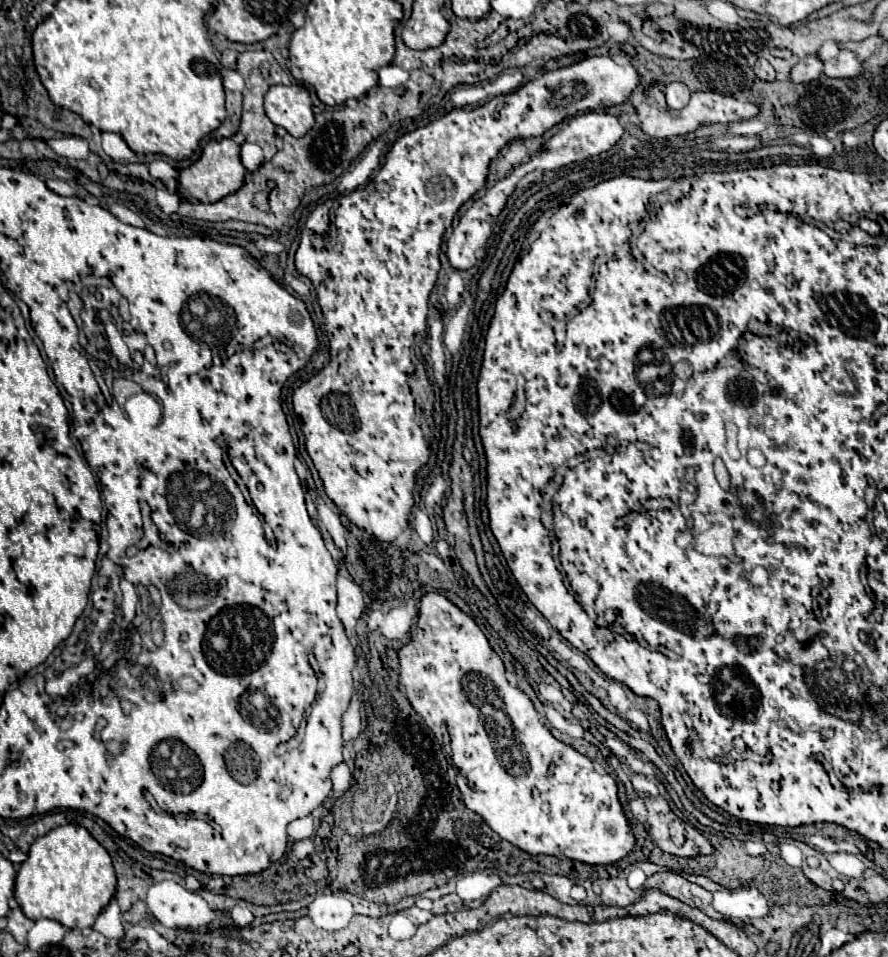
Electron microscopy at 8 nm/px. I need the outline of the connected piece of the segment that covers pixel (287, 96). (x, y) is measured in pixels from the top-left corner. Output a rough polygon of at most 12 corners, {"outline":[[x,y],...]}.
{"outline":[[276,84],[264,96],[266,116],[294,138],[314,124],[310,92]]}

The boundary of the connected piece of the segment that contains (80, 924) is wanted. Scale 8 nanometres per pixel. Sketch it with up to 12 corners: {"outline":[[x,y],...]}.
{"outline":[[86,828],[38,838],[16,874],[30,920],[94,924],[116,892]]}

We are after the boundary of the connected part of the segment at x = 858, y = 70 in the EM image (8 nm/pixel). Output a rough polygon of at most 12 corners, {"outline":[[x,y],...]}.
{"outline":[[850,50],[824,62],[828,78],[856,78],[862,64]]}

